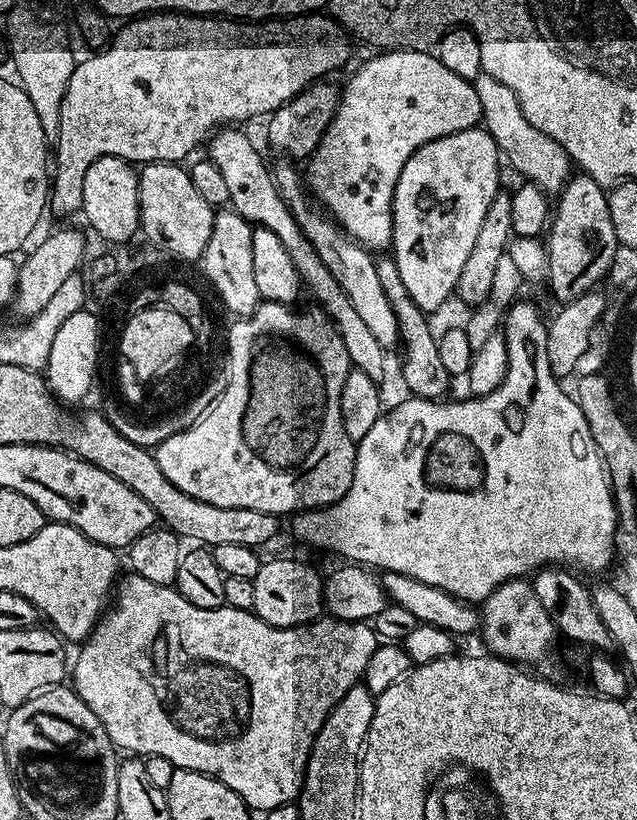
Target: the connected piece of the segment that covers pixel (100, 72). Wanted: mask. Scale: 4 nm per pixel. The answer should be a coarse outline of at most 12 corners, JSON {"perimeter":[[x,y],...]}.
{"perimeter":[[171,10],[79,61],[50,212],[113,156],[184,162],[348,60],[331,15]]}

